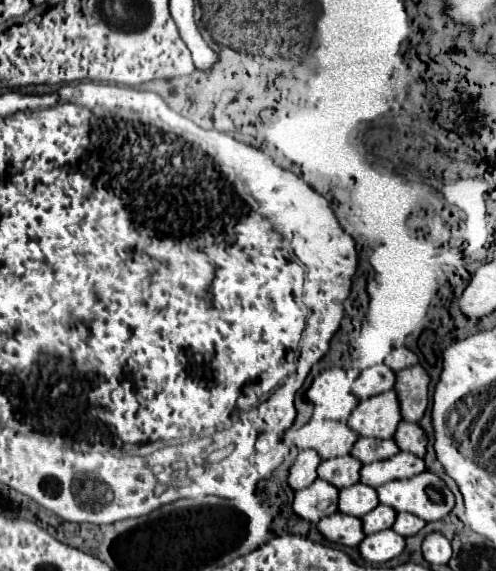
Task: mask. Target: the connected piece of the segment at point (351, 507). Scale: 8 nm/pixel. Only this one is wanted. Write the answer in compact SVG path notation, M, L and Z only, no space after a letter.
M356 483L352 487L340 489L340 505L338 505L338 509L342 513L362 517L364 513L370 513L378 503L380 501L378 501L376 489L370 487L370 485Z

